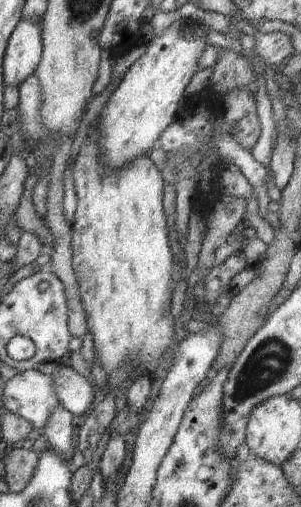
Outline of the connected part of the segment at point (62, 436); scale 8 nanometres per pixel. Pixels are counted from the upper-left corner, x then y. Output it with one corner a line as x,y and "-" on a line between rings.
55,407
39,435
44,438
48,445
52,447
55,453
59,453
67,463
71,462
74,456
74,447
72,445
72,431
76,424
76,419
61,407

